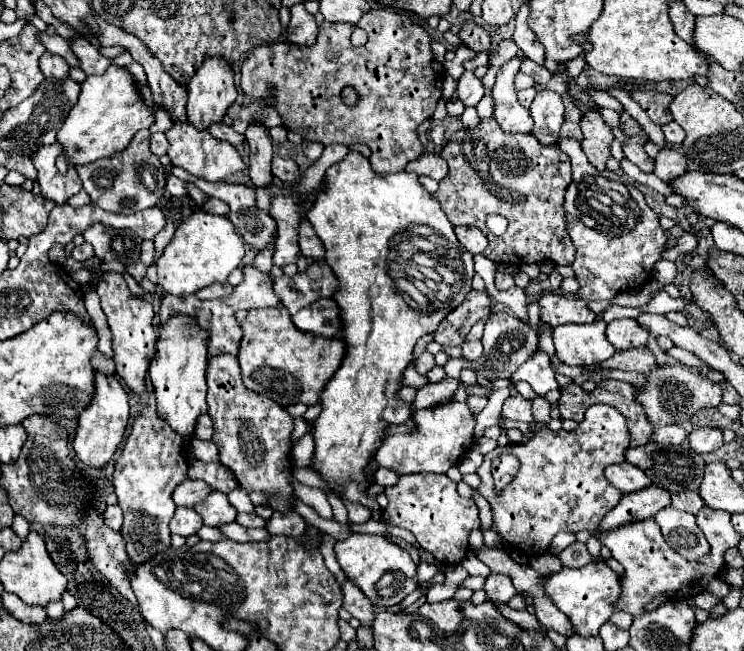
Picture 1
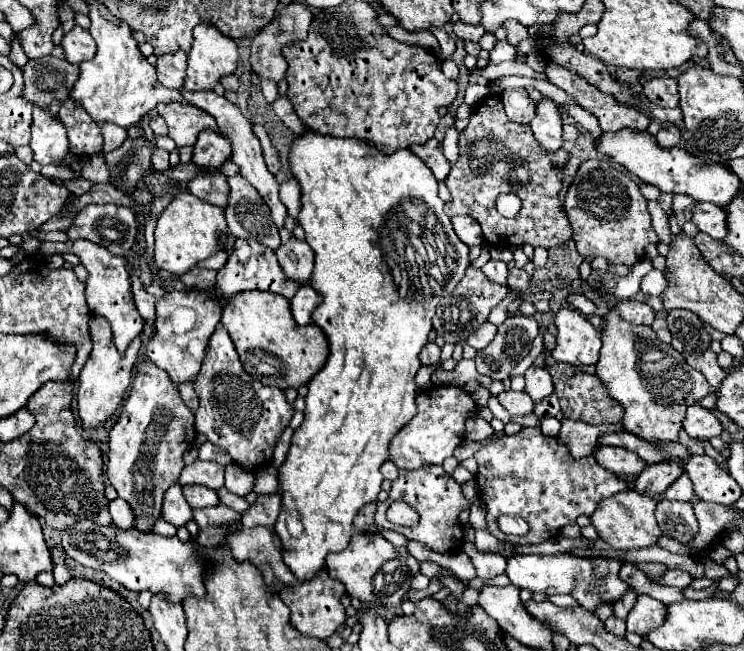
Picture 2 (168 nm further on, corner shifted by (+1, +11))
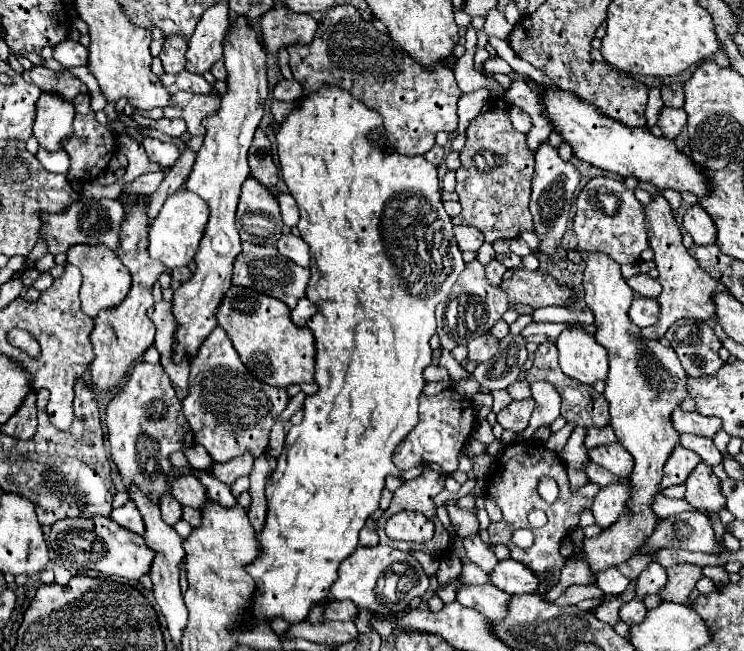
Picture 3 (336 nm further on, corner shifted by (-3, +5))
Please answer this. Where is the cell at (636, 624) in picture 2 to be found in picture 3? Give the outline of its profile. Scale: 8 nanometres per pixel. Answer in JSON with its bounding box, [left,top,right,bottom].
[621,600,647,626]

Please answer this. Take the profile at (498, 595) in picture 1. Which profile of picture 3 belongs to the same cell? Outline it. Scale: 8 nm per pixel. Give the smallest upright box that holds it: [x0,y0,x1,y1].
[463,534,499,572]

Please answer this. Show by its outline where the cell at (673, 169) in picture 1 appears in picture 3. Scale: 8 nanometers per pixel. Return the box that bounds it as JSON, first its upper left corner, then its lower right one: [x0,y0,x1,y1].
[657,108,687,140]

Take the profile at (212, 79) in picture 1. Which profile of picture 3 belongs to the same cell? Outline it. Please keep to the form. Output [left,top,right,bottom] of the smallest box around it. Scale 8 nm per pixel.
[185,2,229,74]

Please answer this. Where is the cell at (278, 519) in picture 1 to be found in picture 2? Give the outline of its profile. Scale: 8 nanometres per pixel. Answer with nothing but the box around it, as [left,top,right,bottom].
[241,494,279,528]

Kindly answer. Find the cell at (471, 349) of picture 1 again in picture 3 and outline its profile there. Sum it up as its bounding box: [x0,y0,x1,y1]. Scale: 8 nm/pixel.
[467,334,499,362]

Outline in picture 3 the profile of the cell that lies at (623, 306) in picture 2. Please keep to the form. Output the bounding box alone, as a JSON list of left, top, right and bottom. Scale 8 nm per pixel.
[629,298,659,328]

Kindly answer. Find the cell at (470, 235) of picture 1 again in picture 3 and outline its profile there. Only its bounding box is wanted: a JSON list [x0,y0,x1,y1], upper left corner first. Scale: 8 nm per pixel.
[455,226,485,252]

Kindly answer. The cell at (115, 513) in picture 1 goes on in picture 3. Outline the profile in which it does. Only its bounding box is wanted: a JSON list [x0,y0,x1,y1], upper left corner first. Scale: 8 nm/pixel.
[111,502,145,534]

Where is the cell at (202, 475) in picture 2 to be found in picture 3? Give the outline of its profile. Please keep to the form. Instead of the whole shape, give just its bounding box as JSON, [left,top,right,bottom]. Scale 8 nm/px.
[211,454,253,486]

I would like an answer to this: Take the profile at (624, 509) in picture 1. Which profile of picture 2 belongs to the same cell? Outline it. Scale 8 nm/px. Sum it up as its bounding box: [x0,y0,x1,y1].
[635,460,685,496]

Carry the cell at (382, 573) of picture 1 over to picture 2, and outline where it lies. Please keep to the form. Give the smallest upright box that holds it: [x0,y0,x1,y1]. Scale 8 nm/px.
[327,534,419,606]

